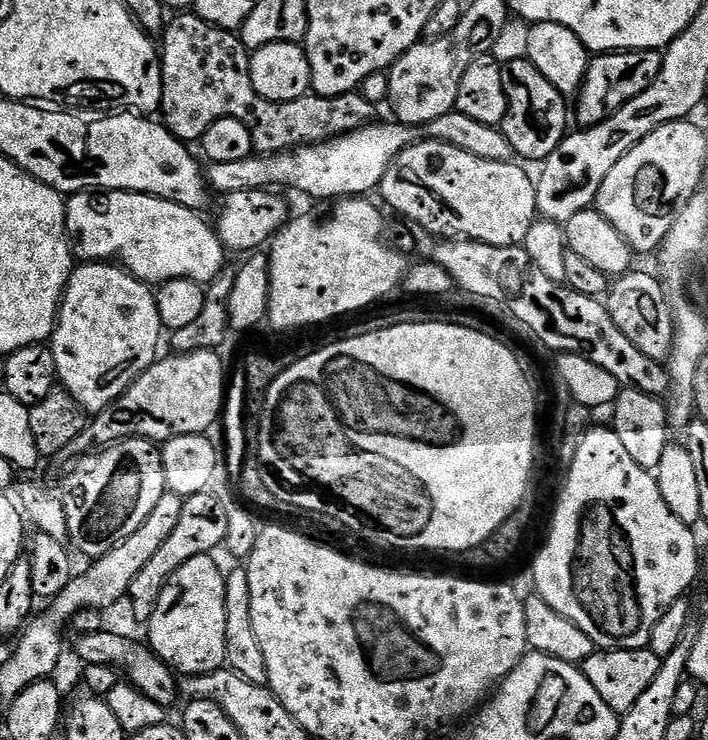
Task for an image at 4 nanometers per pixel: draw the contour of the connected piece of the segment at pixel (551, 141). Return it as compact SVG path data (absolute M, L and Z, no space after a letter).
M527 58L503 65L502 87L506 90L508 103L502 131L510 142L513 153L517 157L521 156L521 161L544 161L564 141L569 131L569 101L552 85L550 78L546 78L546 74L542 74L542 70L534 67Z

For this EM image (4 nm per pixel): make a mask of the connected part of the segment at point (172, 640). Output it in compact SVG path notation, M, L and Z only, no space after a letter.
M211 555L190 558L186 566L179 568L170 582L166 582L158 606L154 606L154 614L147 623L146 640L156 659L163 660L173 672L184 678L218 672L226 664L226 576L223 571L220 573L219 566L212 559Z

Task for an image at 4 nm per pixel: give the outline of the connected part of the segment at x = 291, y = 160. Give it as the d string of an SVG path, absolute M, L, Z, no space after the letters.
M369 122L363 128L346 132L343 136L334 136L331 140L324 140L320 144L297 146L287 152L253 154L242 158L242 162L209 163L206 168L208 187L213 193L220 192L221 197L258 190L259 188L268 190L273 186L280 190L293 188L294 191L301 192L304 196L313 196L316 200L332 200L331 202L339 201L341 198L367 197L379 189L382 178L386 174L386 170L390 170L394 158L398 158L398 154L402 154L402 150L406 150L410 145L417 143L422 136L421 129L410 124L399 122L391 122L392 124L376 123Z

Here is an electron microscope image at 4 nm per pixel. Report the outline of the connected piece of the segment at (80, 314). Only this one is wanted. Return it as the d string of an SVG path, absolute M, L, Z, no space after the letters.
M84 262L79 266L73 267L72 276L64 287L64 299L60 301L60 315L56 318L56 329L53 330L50 341L50 347L54 354L54 362L56 363L56 375L59 383L62 385L63 391L71 394L84 407L85 412L89 414L101 412L103 408L115 402L151 364L156 363L158 359L156 351L160 348L160 332L162 333L162 325L158 318L158 306L156 305L153 289L129 274L127 268L117 266L112 262Z

